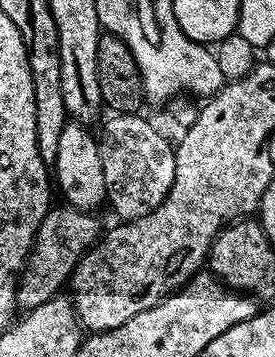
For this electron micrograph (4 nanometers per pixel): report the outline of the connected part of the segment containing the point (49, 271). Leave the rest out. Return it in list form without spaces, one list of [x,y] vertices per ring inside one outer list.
[[[68,204],[54,205],[43,216],[33,241],[33,249],[29,259],[19,275],[17,288],[17,305],[22,311],[28,312],[39,308],[39,304],[47,304],[47,300],[58,297],[61,290],[66,289],[72,279],[73,270],[81,262],[86,250],[93,249],[102,237],[103,226],[97,223],[97,214],[87,210],[74,210]]]

